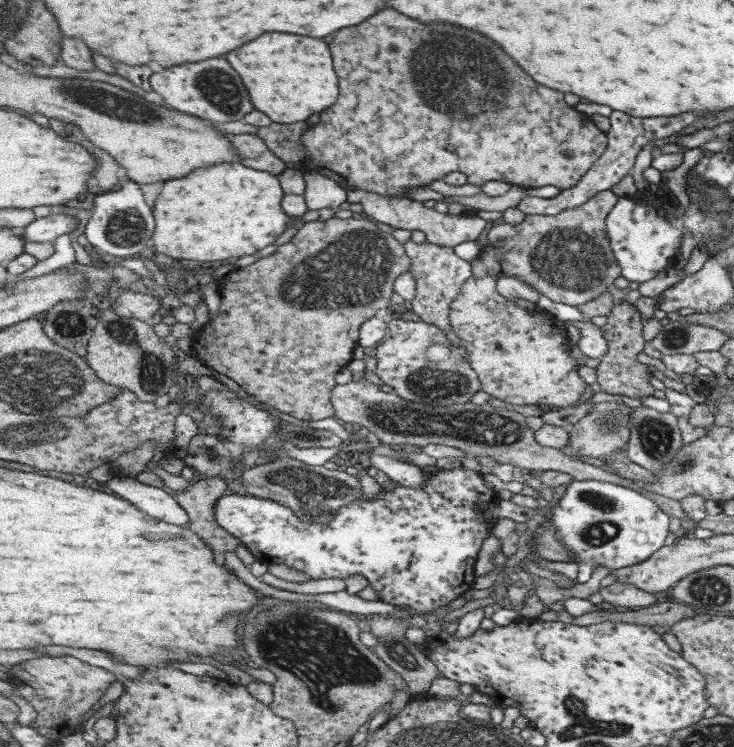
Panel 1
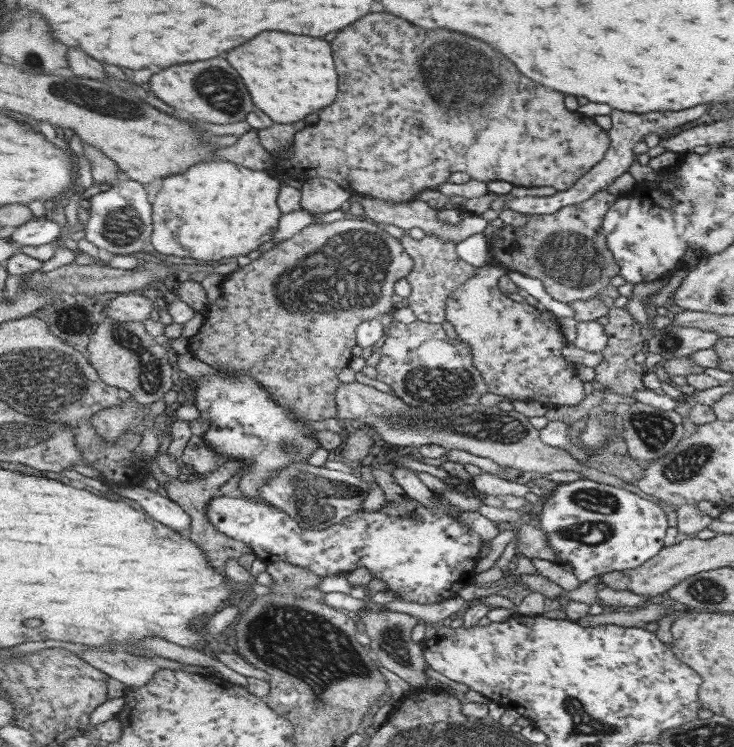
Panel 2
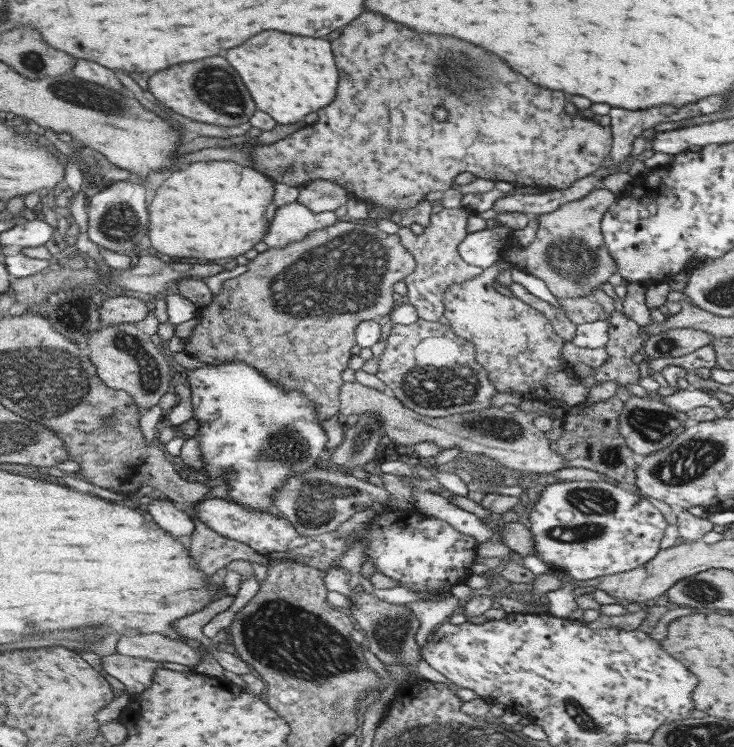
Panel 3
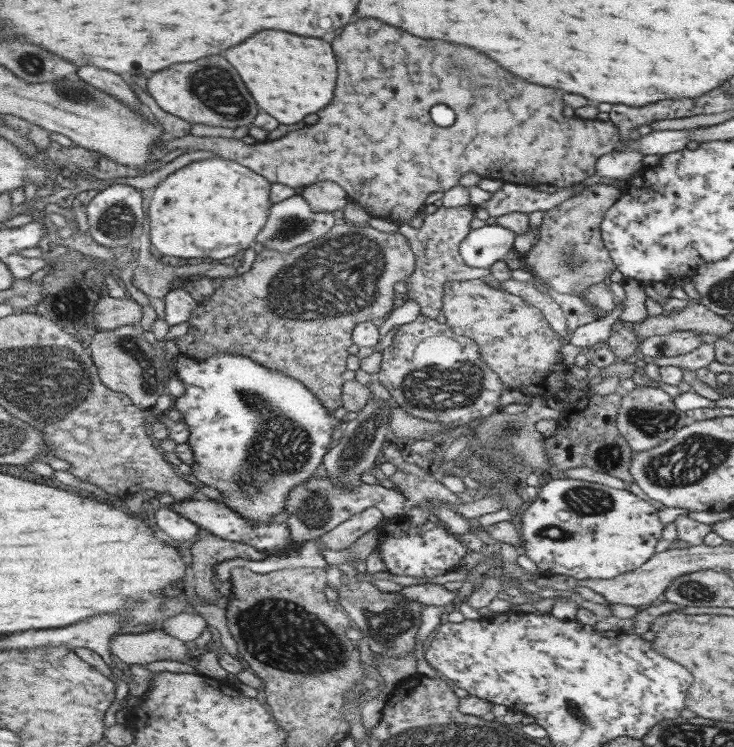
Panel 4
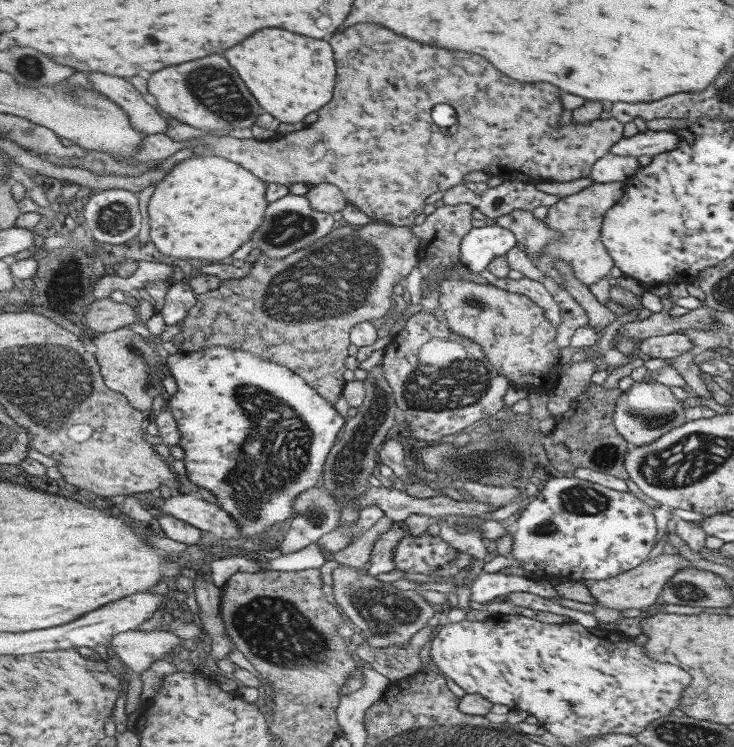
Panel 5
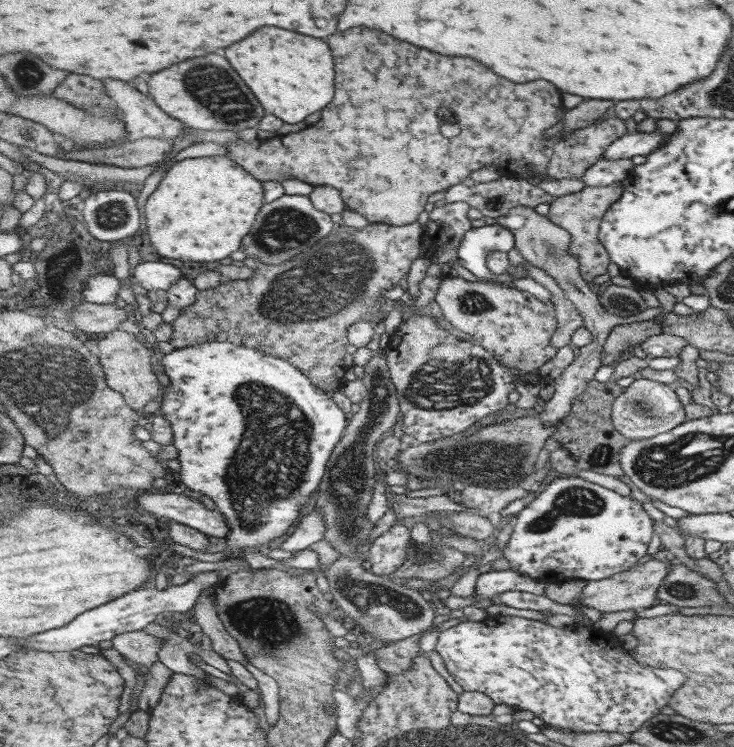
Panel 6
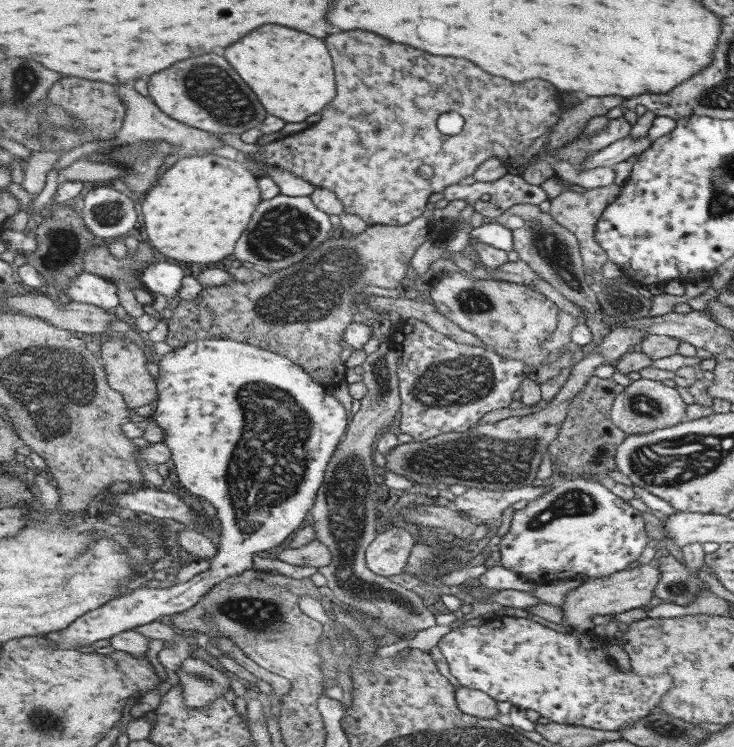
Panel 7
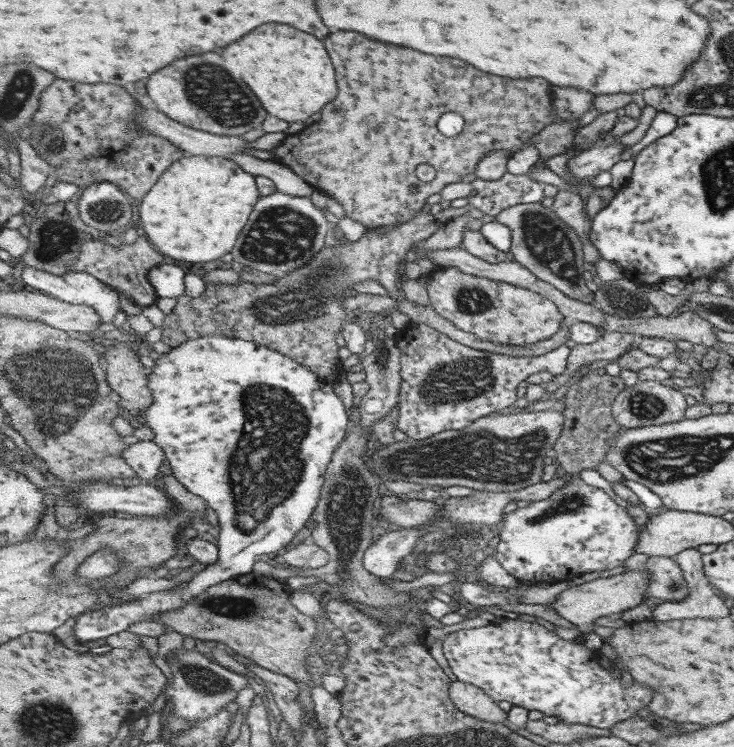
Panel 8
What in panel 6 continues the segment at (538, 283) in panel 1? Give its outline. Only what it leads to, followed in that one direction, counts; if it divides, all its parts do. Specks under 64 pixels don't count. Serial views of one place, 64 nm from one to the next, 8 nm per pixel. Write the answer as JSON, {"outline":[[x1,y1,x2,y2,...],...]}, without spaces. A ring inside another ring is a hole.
{"outline":[[620,181,613,182,607,186,587,186,585,185,580,192,567,194,556,198,550,204,549,220,571,234,572,245,569,245,569,252,577,258,579,262,579,272,585,282,598,281,605,278,607,266,611,264,609,254,605,246,598,241,599,223,603,220,605,210,618,201,623,193]]}

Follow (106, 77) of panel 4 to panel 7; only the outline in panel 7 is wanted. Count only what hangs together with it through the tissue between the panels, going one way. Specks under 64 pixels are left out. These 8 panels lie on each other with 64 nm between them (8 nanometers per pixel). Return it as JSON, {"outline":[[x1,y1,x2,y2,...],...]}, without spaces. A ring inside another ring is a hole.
{"outline":[[118,84,117,90,119,90,119,96,123,98,123,104,125,106,125,120,123,120,123,126,121,126,121,130,119,130,117,136,103,141,95,141,95,142,84,142,81,146,75,146,75,148,71,148,71,150,61,154,61,158,53,164,53,168,51,172,49,172,49,176,47,176,47,184,53,180,53,186,45,186,45,190,47,190,47,194,49,194,49,198,51,198,55,194,55,188,57,188,57,181,60,180,58,171,70,165,73,161,77,160,81,155,87,155,97,150,111,150,121,148,122,146,130,145,131,143,137,143,142,141,167,141,172,145,183,146,188,154,200,154,201,151,207,151,209,149,215,149,217,147,223,147,224,144,221,140,219,140,216,134,207,132,206,130,189,126,184,122,181,122,177,119,174,119,172,116,169,116,165,111,162,111,159,108,159,105,155,103,153,99,149,100,149,95,139,94,139,91,134,88,133,85,128,84]]}

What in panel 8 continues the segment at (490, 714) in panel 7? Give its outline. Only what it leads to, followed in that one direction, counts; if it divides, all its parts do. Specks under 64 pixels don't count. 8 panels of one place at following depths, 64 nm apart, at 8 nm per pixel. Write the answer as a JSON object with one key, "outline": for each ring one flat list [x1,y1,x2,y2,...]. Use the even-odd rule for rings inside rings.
{"outline":[[456,680,451,684,450,693,455,706,465,714,484,721,503,723,513,730,519,728,509,721,509,711,501,710,497,701,479,686]]}

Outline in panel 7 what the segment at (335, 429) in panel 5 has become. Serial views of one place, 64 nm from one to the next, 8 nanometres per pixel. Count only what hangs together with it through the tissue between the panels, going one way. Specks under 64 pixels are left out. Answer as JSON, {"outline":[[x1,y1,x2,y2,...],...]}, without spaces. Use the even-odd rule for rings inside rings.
{"outline":[[215,338,189,342,187,346,179,347,168,352,166,355,157,359,157,362,159,364,159,376,157,378,159,397,155,403,155,412,153,412,149,421,157,422,166,431,166,440,163,444,167,444,167,446,171,448,171,451,173,451,172,460,175,465,173,471,176,480,192,494,210,502,216,509,216,516,222,533,217,556,209,561,209,569,196,574,185,583,179,583,178,585,166,584,161,588,143,587,131,590,127,595,118,597,117,599,111,599,102,607,89,611,87,614,79,617,67,628,49,634,49,636,47,636,47,642,49,642,47,646,51,646,51,642,53,642,55,648,63,648,63,650,79,648,79,646,89,646,90,644,99,642,99,640,110,640,123,632,135,630,135,628,139,628,139,626,145,626,145,624,155,622,160,616,166,617,191,610,203,596,206,596,211,588,227,580,229,577,234,577,243,571,249,570,249,568,253,568,253,556,255,556,257,552,263,552,263,550,269,552,268,550,271,550,271,548,281,546,295,530,301,529,305,518,307,518,305,514,307,514,307,512,311,510,311,506,317,502,319,489,322,488,323,483,326,481,327,468,334,459,336,452,338,452,338,447,342,445,347,430,350,427,351,413,345,410,345,406,343,406,335,396,331,396,331,389,319,383,309,371,305,370,305,368,298,363,293,362,291,358,279,356,279,354,275,354,275,352,269,352,269,350,263,350,263,348,257,348,257,346,247,346,247,344,243,344,243,342,236,341,235,339]]}

